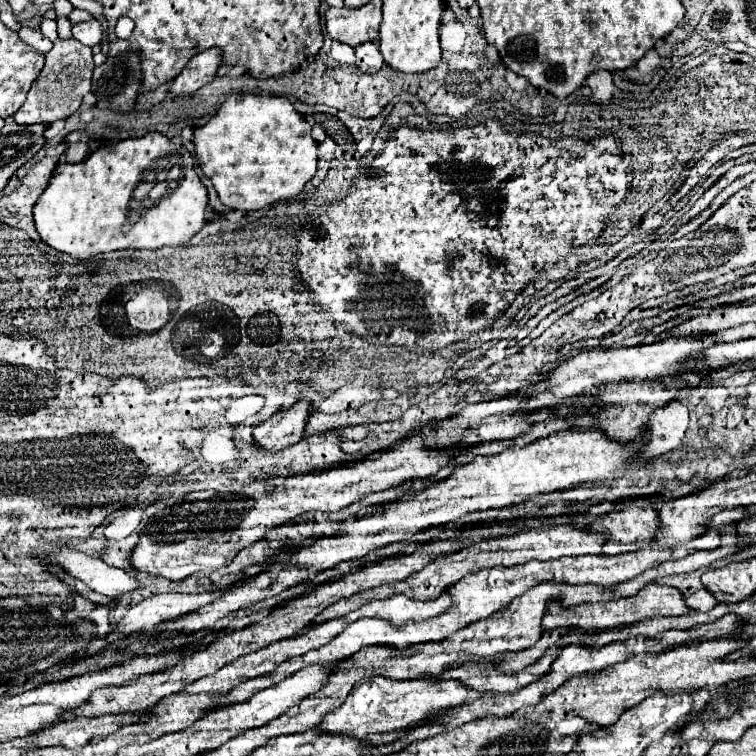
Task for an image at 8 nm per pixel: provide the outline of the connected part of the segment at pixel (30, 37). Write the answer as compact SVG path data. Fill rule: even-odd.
M19 29L19 31L17 31L17 35L19 35L19 39L21 39L23 43L31 45L31 47L33 47L37 53L41 53L41 55L45 55L45 53L51 49L51 45L53 45L47 37L43 37L43 35L41 35L41 31Z

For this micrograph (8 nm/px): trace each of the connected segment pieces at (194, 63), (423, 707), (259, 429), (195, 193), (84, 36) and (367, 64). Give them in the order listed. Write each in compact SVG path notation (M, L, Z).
M207 49L203 53L197 53L189 59L189 63L183 67L183 71L171 81L169 93L171 95L191 95L197 89L201 89L205 83L209 83L219 67L221 51L219 49Z
M367 677L359 685L351 689L345 703L327 713L321 721L319 729L327 729L331 733L349 733L351 737L365 739L371 733L389 733L407 729L421 719L435 715L437 711L457 707L471 697L471 689L457 679L441 679L441 677L419 677L409 681L393 681L387 677Z
M299 399L291 409L279 411L253 429L253 439L271 451L279 451L303 439L305 425L311 415L311 403Z
M155 131L139 139L125 139L115 145L101 147L77 165L65 163L65 167L51 177L49 187L35 203L33 219L39 237L49 247L81 261L119 249L157 251L167 245L185 245L205 225L207 205L207 189L193 169L191 153Z
M91 19L87 23L75 23L73 25L73 37L77 41L81 41L83 45L93 47L93 45L101 43L101 25L95 19Z
M363 43L355 47L355 55L357 55L357 67L363 73L377 73L385 63L375 43Z

